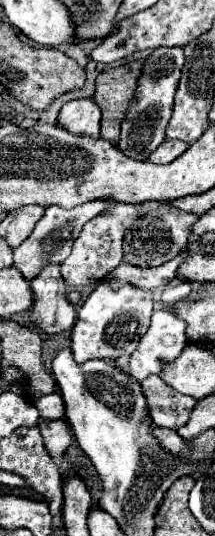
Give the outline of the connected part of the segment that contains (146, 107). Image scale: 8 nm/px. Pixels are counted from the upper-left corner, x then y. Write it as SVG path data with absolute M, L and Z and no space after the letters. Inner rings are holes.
M160 47L154 49L152 55L146 59L136 95L132 99L132 105L126 113L126 119L122 121L122 135L116 143L116 147L130 159L146 161L148 155L164 141L164 129L170 121L172 105L174 105L174 93L178 89L180 71L184 65L184 51L180 47Z

